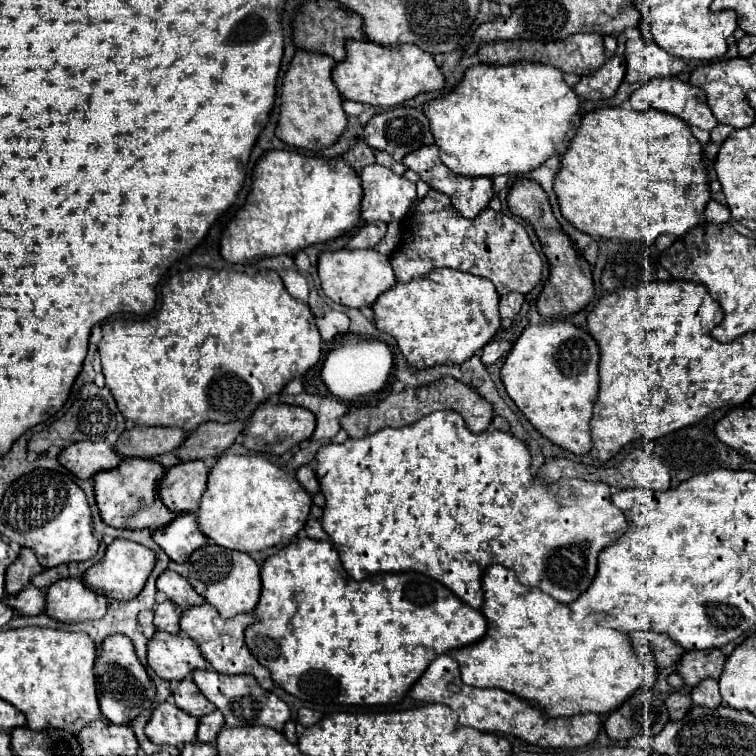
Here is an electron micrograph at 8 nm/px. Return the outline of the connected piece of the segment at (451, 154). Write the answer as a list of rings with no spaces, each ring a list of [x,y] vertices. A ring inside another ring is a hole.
[[[516,62],[506,66],[474,64],[466,70],[464,80],[446,96],[424,104],[424,114],[430,120],[430,130],[436,146],[444,152],[440,160],[460,176],[498,176],[526,174],[544,164],[556,154],[554,144],[566,142],[570,118],[578,112],[578,96],[564,82],[562,72],[550,64]]]

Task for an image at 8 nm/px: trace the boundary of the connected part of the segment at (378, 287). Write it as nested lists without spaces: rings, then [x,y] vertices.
[[[336,250],[336,252],[320,252],[318,256],[318,276],[322,282],[324,294],[338,304],[348,308],[372,306],[376,298],[396,284],[392,266],[388,256],[378,254],[376,250]]]

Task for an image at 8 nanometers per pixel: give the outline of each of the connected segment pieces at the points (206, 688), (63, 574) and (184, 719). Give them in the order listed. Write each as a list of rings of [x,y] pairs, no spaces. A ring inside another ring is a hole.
[[[194,670],[192,680],[198,684],[200,692],[224,714],[226,726],[270,726],[278,732],[284,730],[284,724],[290,720],[290,708],[276,694],[266,692],[258,686],[254,676],[238,674],[228,676],[212,670]]]
[[[60,564],[60,566],[56,566],[56,568],[44,568],[40,574],[32,576],[30,584],[36,586],[36,588],[40,588],[40,590],[46,590],[46,588],[50,588],[50,586],[52,586],[56,580],[60,580],[60,578],[68,578],[68,568],[66,568],[66,564]]]
[[[172,702],[158,704],[146,724],[146,736],[154,744],[182,746],[186,742],[196,742],[196,730],[198,718],[186,714]]]

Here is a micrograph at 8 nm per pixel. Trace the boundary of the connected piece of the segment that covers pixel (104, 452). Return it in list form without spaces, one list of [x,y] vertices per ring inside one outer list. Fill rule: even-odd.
[[[74,442],[60,452],[58,462],[80,480],[90,480],[102,470],[116,468],[122,458],[108,442]]]

